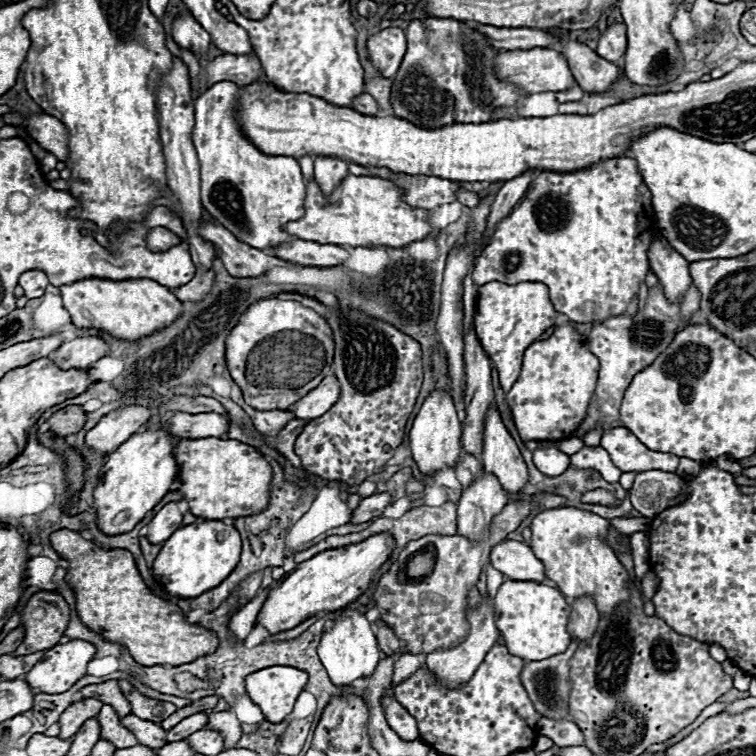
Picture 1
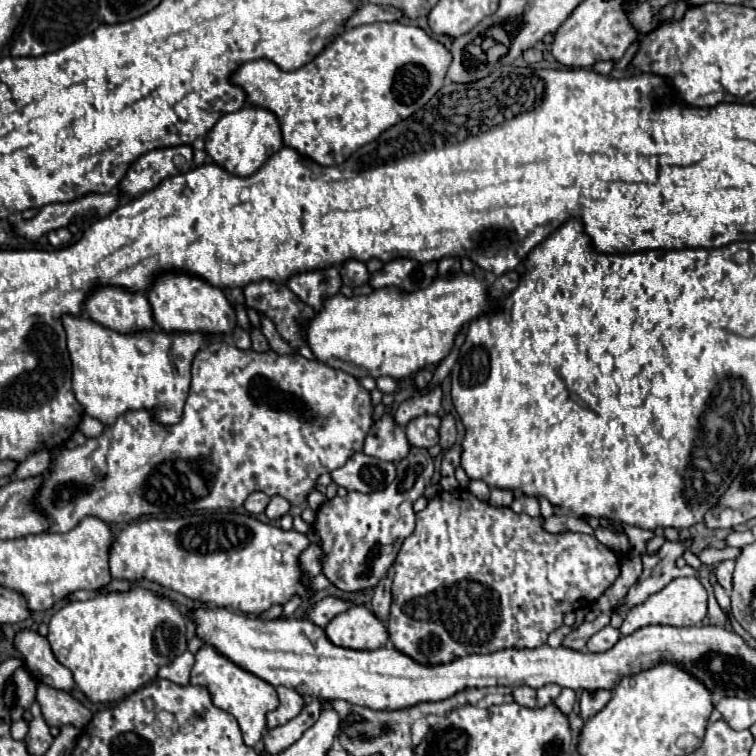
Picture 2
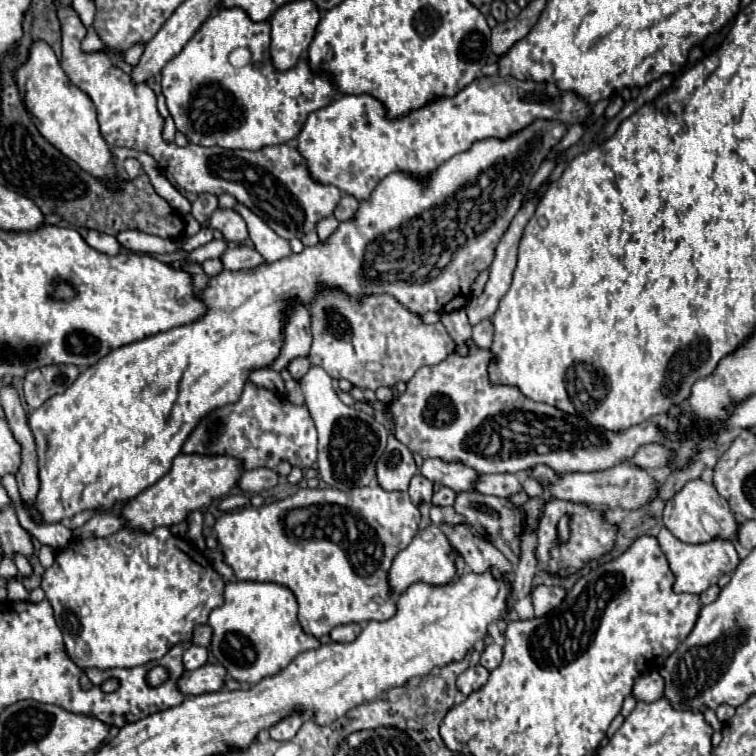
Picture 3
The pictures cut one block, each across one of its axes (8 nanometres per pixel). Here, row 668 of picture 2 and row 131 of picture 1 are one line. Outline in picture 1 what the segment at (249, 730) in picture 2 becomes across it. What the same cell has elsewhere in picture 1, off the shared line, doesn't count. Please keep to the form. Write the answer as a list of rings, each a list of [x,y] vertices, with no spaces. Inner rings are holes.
[[[220,82],[220,86],[210,86],[194,102],[196,124],[192,130],[192,140],[200,160],[200,188],[202,204],[224,228],[228,228],[240,242],[248,242],[256,248],[276,246],[276,242],[288,242],[290,236],[284,232],[284,224],[304,216],[304,190],[306,182],[302,178],[298,160],[294,156],[270,156],[258,150],[242,132],[238,122],[238,86],[234,82]]]

